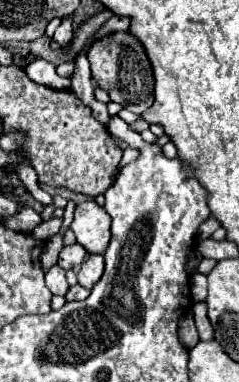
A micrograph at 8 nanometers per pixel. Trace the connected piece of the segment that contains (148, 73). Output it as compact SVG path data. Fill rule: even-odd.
M115 32L97 40L87 58L91 62L93 80L99 88L109 92L113 102L127 106L127 110L135 114L143 114L153 104L153 70L141 42L137 42L137 38L133 38L129 32Z

